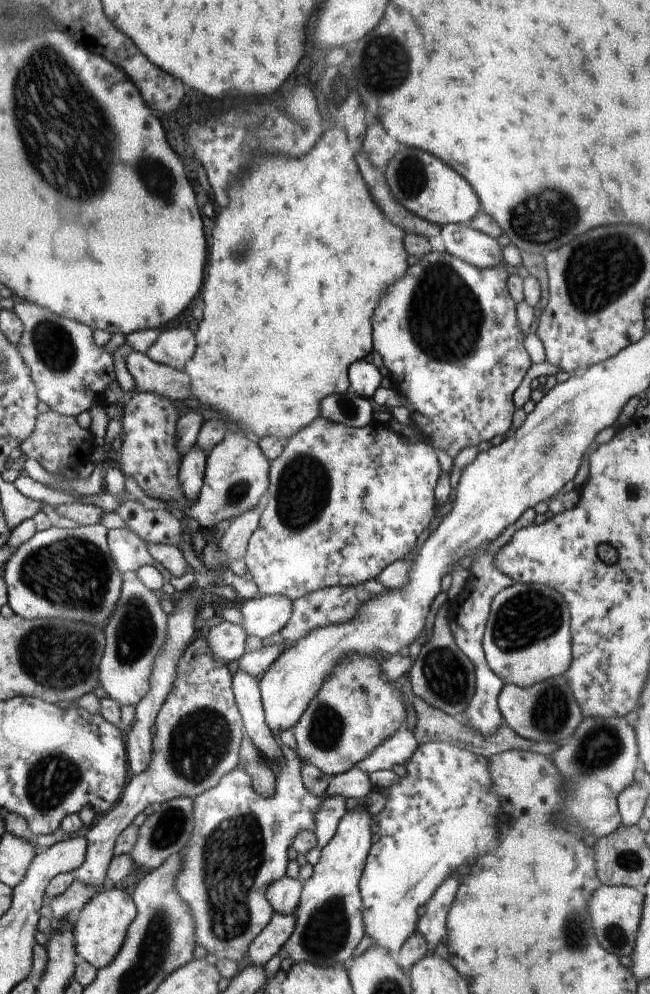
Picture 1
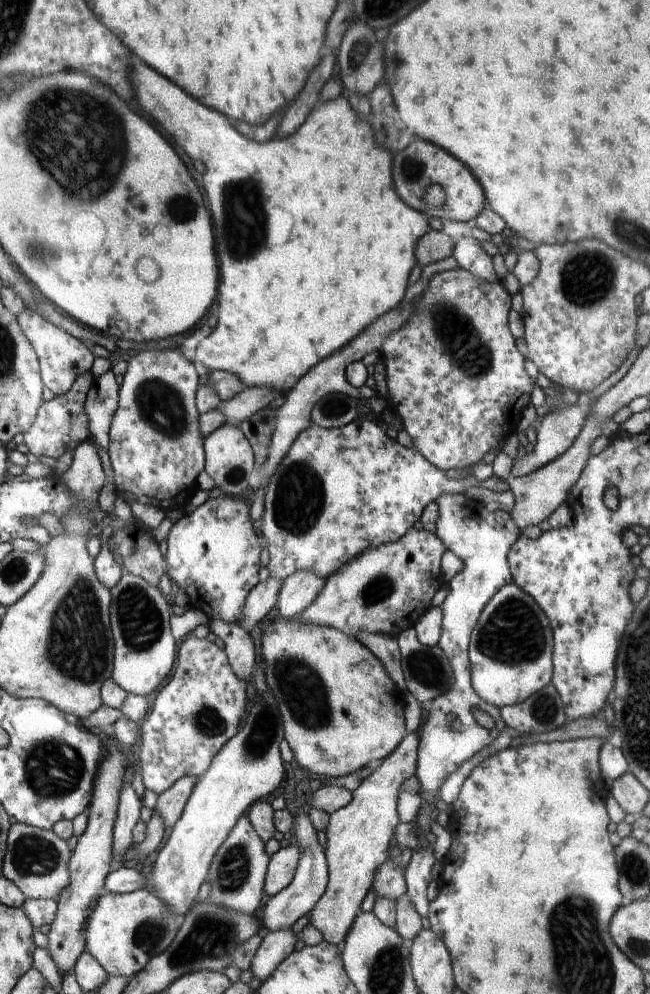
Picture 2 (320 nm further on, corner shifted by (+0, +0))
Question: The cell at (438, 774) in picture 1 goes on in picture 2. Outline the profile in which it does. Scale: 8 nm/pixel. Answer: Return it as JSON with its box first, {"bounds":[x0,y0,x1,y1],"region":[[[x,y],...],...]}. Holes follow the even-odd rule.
{"bounds":[372,856,407,902],"region":[[[390,856],[389,860],[377,870],[372,886],[376,889],[376,896],[380,895],[396,902],[407,892],[405,873],[398,863],[398,856],[395,858]]]}

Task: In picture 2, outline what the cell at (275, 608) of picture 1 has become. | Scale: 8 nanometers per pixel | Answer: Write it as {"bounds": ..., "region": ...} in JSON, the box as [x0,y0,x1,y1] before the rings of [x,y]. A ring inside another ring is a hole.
{"bounds":[274,571,325,619],"region":[[[296,571],[284,578],[274,615],[282,619],[297,617],[316,600],[325,580],[312,571]]]}

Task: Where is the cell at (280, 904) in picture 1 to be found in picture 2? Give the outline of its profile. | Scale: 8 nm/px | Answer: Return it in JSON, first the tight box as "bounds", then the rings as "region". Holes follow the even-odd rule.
{"bounds":[264,840,301,897],"region":[[[294,840],[288,847],[278,849],[269,857],[264,890],[266,897],[275,895],[292,882],[301,850]]]}

